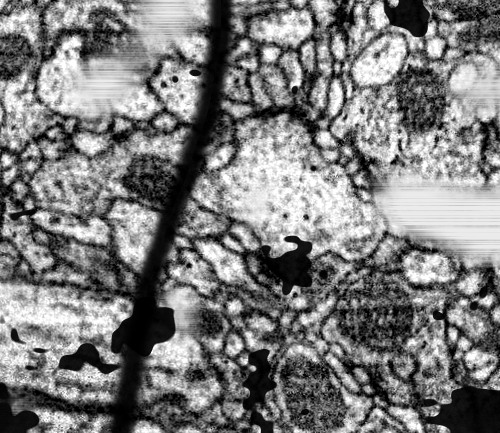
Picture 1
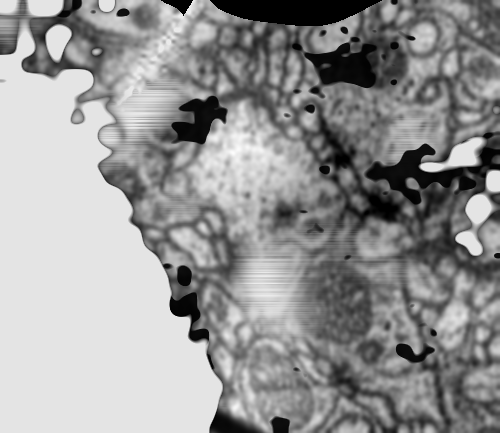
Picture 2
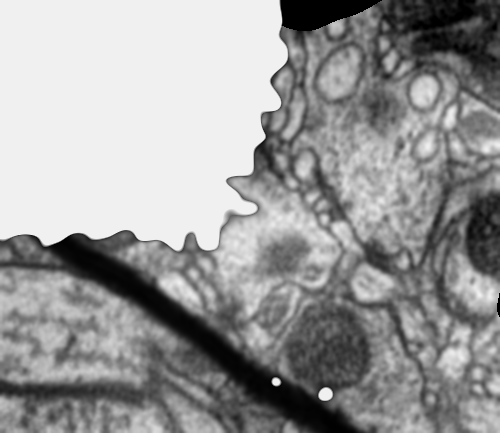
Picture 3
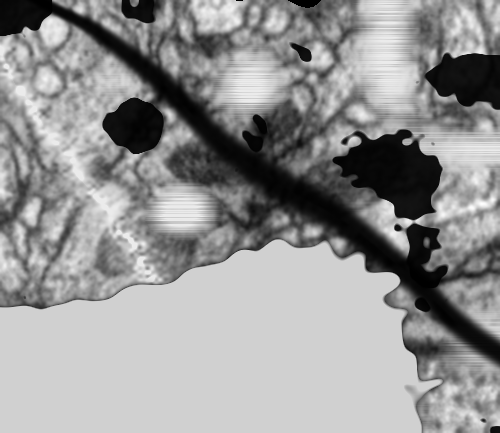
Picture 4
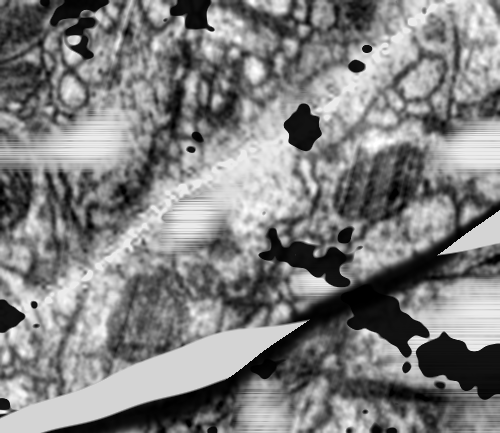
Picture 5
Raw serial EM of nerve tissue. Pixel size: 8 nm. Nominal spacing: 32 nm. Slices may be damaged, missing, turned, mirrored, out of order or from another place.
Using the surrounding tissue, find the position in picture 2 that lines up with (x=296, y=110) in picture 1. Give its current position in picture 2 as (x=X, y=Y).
(x=254, y=92)

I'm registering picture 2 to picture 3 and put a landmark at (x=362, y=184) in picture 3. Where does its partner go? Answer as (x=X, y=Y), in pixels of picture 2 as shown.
(x=367, y=130)

